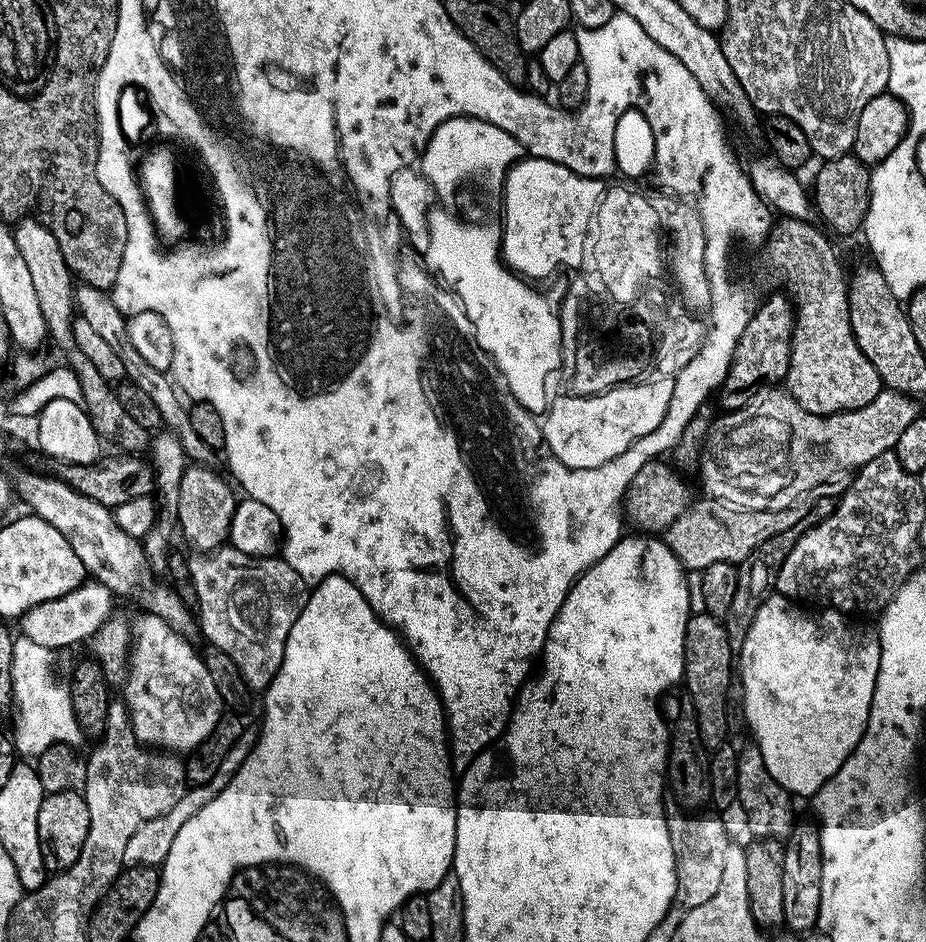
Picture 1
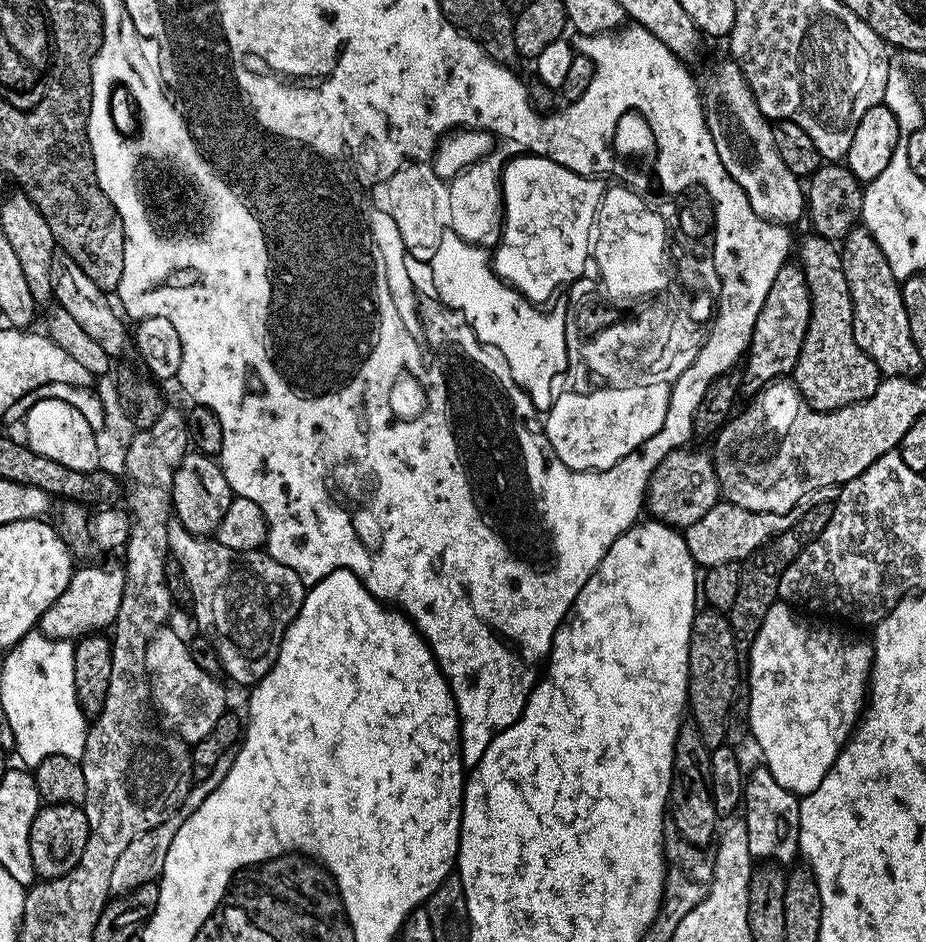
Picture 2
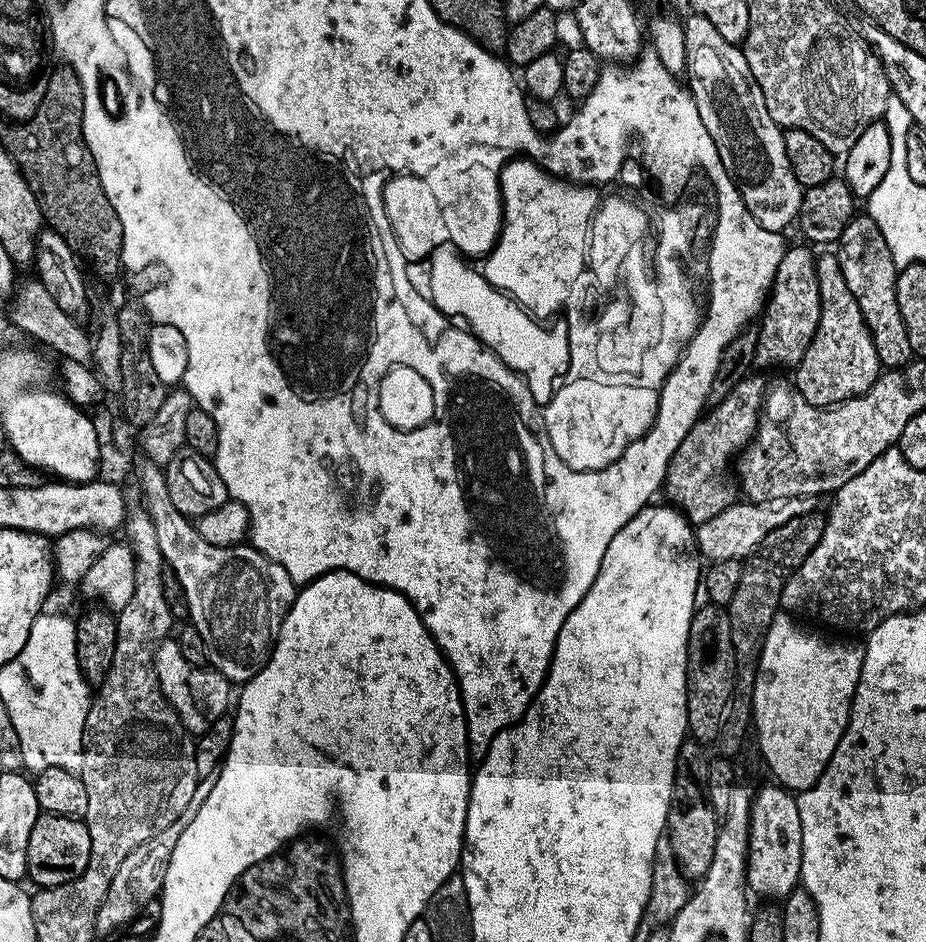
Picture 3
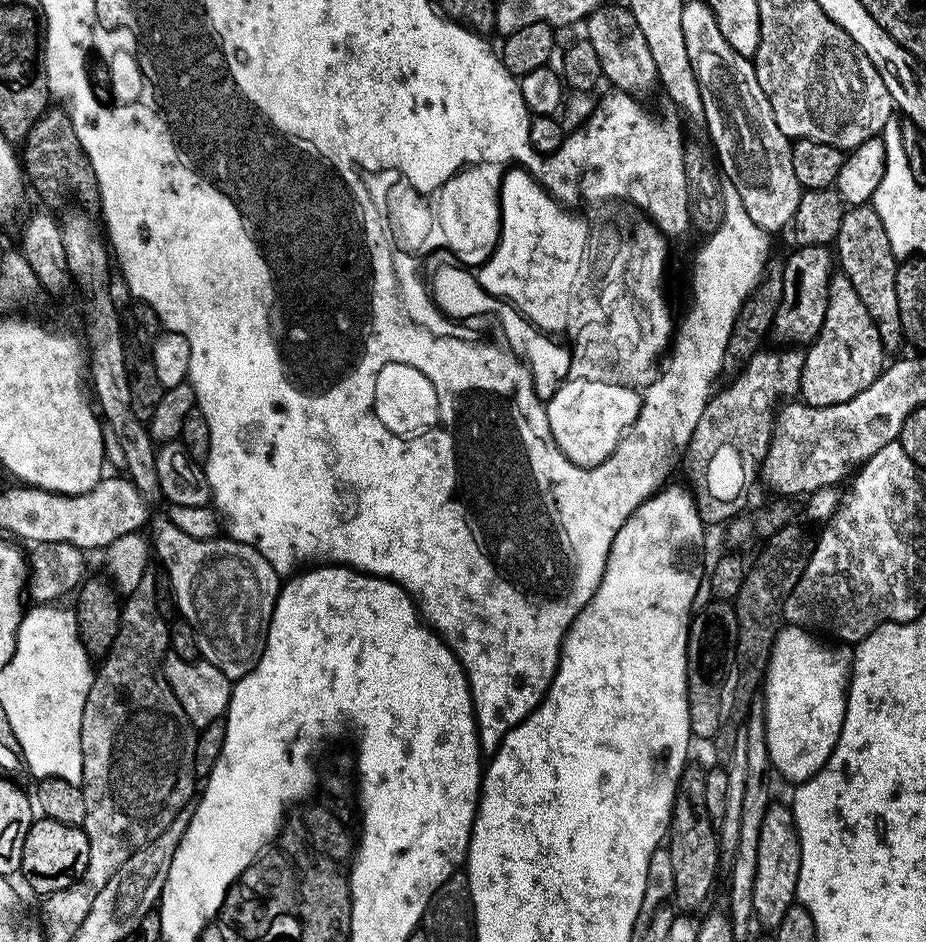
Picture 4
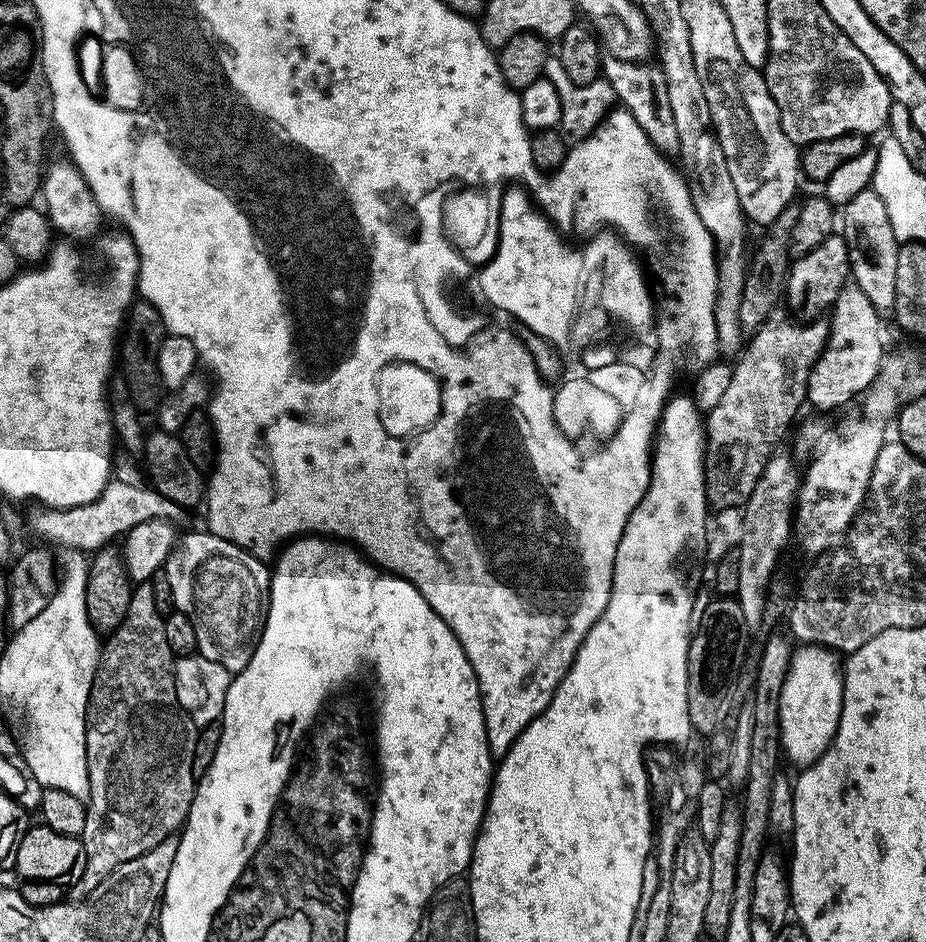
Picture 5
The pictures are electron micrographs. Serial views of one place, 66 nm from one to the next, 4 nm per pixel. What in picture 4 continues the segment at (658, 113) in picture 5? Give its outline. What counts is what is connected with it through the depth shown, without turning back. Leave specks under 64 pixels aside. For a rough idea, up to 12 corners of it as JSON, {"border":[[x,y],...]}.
{"border":[[601,6],[586,38],[615,91],[657,87],[650,46],[627,7]]}

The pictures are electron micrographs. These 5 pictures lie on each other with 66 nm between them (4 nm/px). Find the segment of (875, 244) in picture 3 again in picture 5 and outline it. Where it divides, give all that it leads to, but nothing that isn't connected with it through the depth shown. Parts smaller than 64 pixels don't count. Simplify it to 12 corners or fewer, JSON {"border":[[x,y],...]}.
{"border":[[871,187],[842,208],[851,283],[882,313],[896,302],[898,250]]}

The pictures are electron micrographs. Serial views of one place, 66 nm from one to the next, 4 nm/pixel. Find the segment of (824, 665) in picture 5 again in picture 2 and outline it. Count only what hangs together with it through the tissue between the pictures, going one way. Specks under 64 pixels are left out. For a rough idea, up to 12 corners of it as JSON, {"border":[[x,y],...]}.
{"border":[[769,603],[751,739],[803,798],[866,703],[871,639]]}

